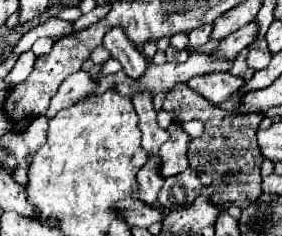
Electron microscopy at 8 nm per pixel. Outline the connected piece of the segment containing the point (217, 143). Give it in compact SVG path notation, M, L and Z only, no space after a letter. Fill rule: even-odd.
M176 84L176 88L168 92L162 104L162 110L172 114L176 120L200 120L204 124L204 136L194 138L188 144L190 166L198 172L204 186L216 184L216 180L222 180L222 176L226 174L234 176L228 180L228 184L224 184L224 188L212 192L212 204L224 204L226 208L234 204L244 210L250 202L254 202L254 198L262 196L260 164L264 158L260 156L260 148L256 142L256 130L264 114L232 116L230 112L212 106L208 100L202 100L186 84Z

